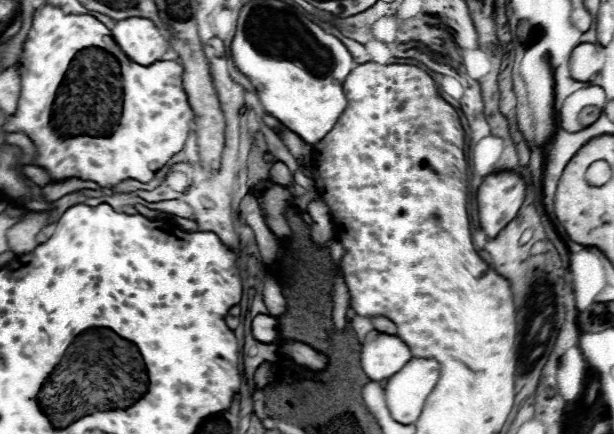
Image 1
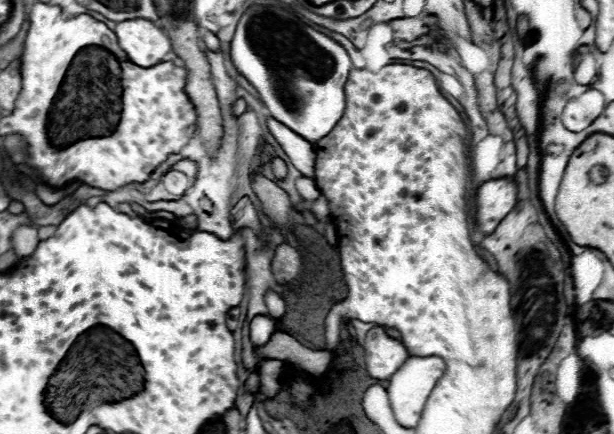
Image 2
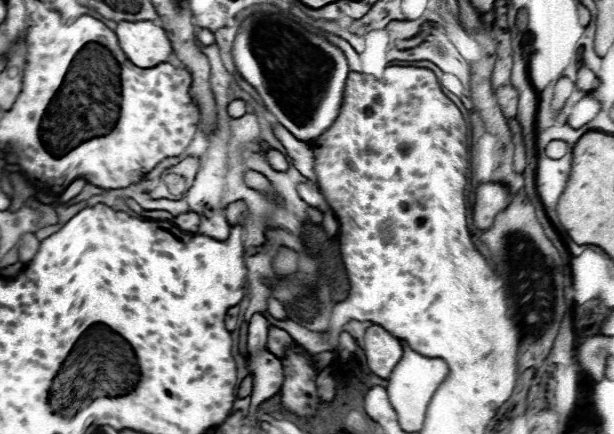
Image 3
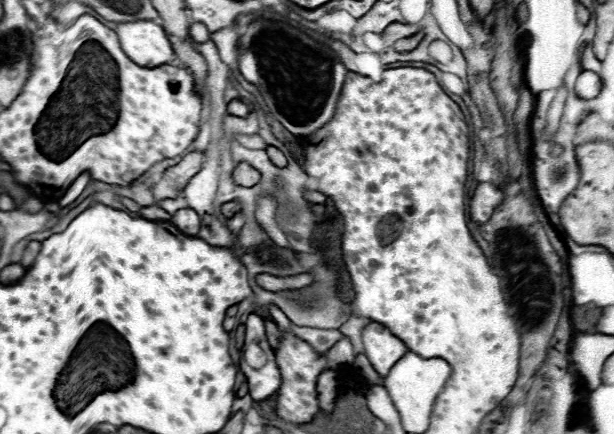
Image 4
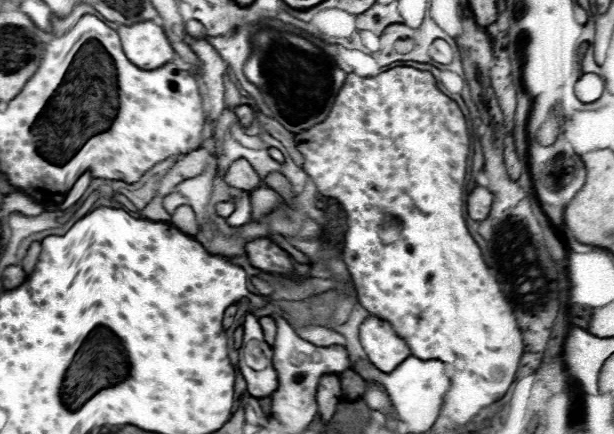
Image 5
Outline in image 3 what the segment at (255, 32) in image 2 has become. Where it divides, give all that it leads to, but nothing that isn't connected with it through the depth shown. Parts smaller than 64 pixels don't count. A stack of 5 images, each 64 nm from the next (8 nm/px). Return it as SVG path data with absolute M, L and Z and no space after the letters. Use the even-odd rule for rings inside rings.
M252 14L242 22L232 54L242 78L258 90L266 108L298 140L314 140L332 126L350 72L340 48L310 34L288 16L274 14L266 18L264 14Z

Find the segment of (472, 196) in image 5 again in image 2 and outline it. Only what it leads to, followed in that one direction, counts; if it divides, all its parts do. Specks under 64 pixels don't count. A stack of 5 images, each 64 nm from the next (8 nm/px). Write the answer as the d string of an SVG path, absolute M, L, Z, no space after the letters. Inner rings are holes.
M510 178L484 182L476 192L476 226L490 234L516 204L516 184Z

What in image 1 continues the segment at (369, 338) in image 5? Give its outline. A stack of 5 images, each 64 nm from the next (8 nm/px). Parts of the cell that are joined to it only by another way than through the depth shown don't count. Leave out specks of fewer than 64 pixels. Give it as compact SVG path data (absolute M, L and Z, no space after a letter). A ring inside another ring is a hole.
M372 330L368 332L364 344L362 344L362 368L364 372L368 374L370 380L374 382L380 382L380 380L388 380L390 376L394 376L408 360L412 358L408 346L398 338L398 336L388 336L388 334L382 334L378 330Z

